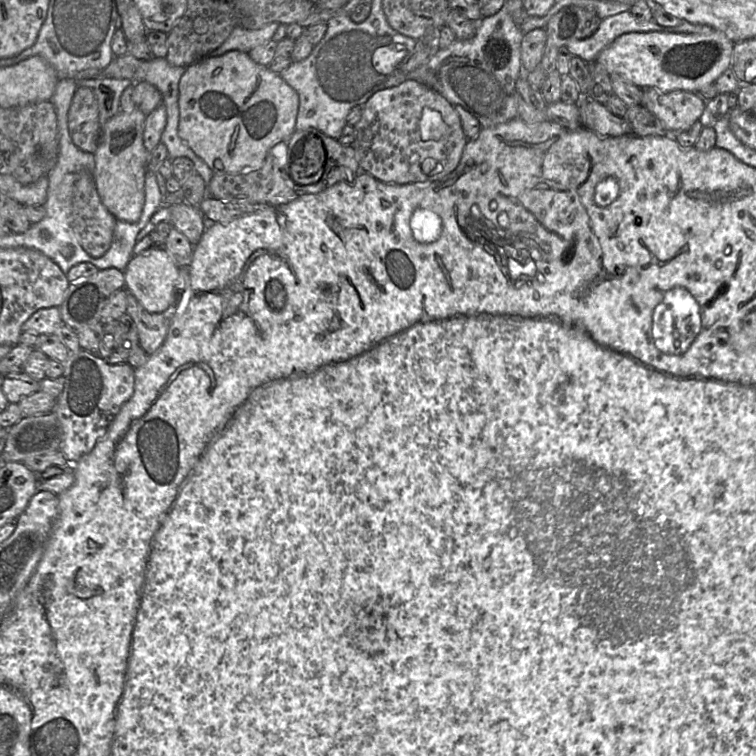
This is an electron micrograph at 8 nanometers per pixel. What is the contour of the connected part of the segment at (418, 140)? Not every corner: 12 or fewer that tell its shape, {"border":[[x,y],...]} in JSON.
{"border":[[411,79],[363,104],[350,146],[390,184],[434,182],[468,142],[454,105]]}

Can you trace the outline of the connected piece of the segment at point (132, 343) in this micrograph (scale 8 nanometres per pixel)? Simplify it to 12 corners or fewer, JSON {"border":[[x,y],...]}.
{"border":[[128,314],[104,326],[99,356],[127,363],[139,346]]}

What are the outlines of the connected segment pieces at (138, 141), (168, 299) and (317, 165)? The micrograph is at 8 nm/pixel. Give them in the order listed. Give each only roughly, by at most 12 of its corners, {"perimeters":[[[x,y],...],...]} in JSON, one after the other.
{"perimeters":[[[146,115],[103,126],[93,177],[117,220],[137,222],[150,154]],[[163,246],[133,256],[125,288],[149,313],[178,298],[179,269]],[[322,140],[298,142],[290,165],[292,179],[317,182],[326,161]]]}

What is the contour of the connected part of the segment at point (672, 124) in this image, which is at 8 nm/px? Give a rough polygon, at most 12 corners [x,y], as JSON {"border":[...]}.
{"border":[[641,89],[640,105],[669,135],[706,118],[695,92]]}

